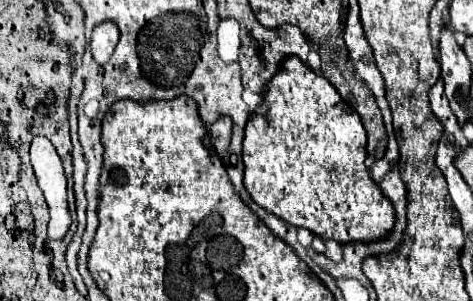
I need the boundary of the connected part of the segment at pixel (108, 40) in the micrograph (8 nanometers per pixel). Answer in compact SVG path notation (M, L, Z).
M101 22L99 26L95 26L89 40L95 62L105 64L111 58L117 42L119 42L119 30L115 22Z

